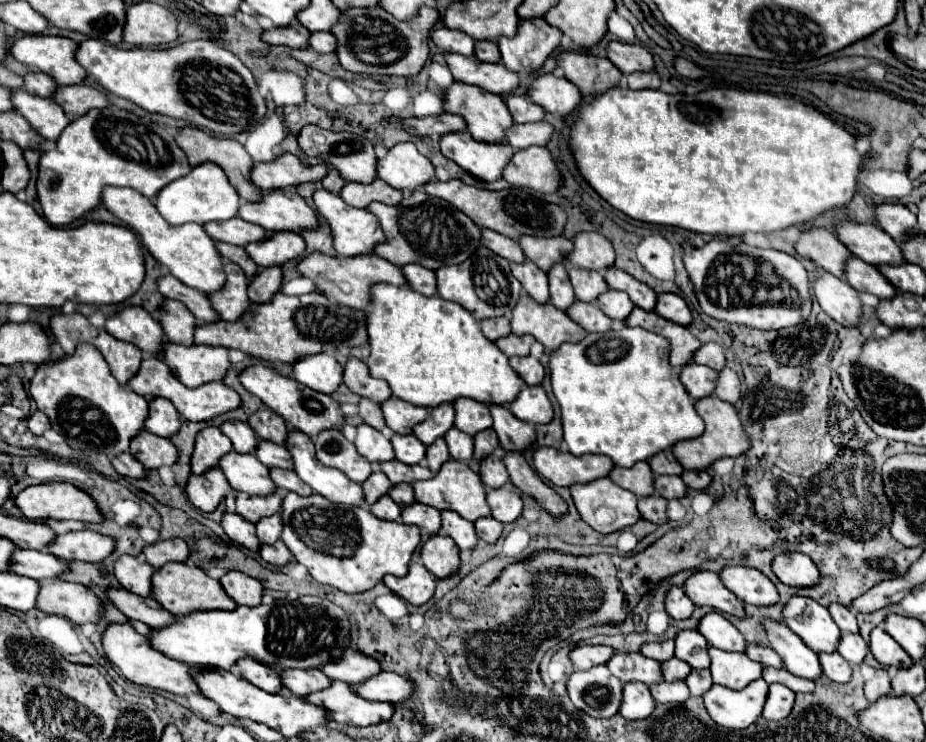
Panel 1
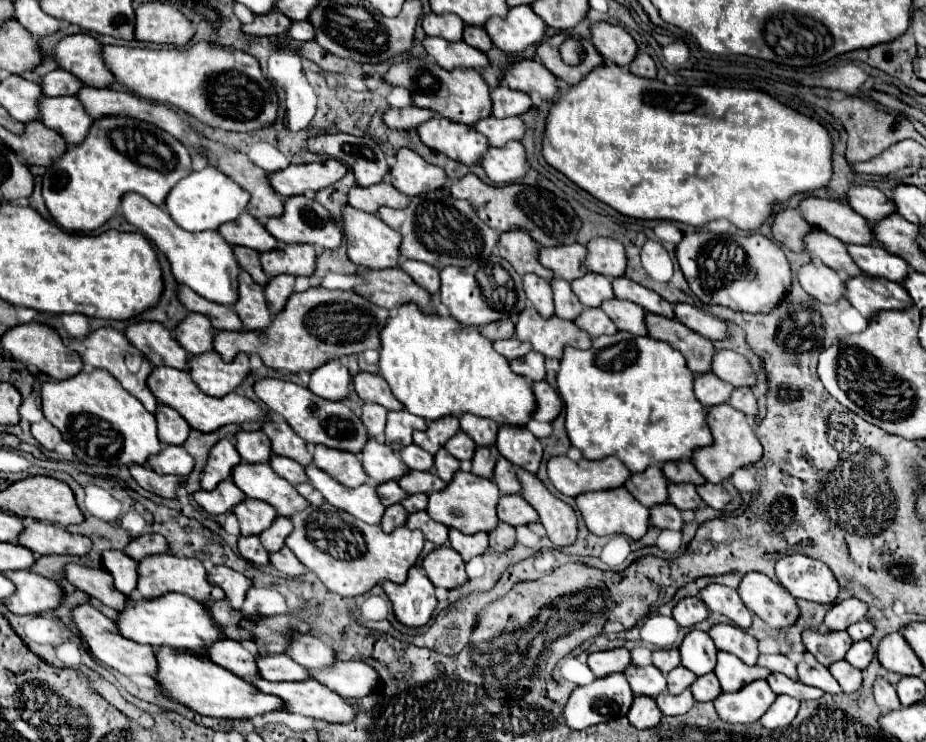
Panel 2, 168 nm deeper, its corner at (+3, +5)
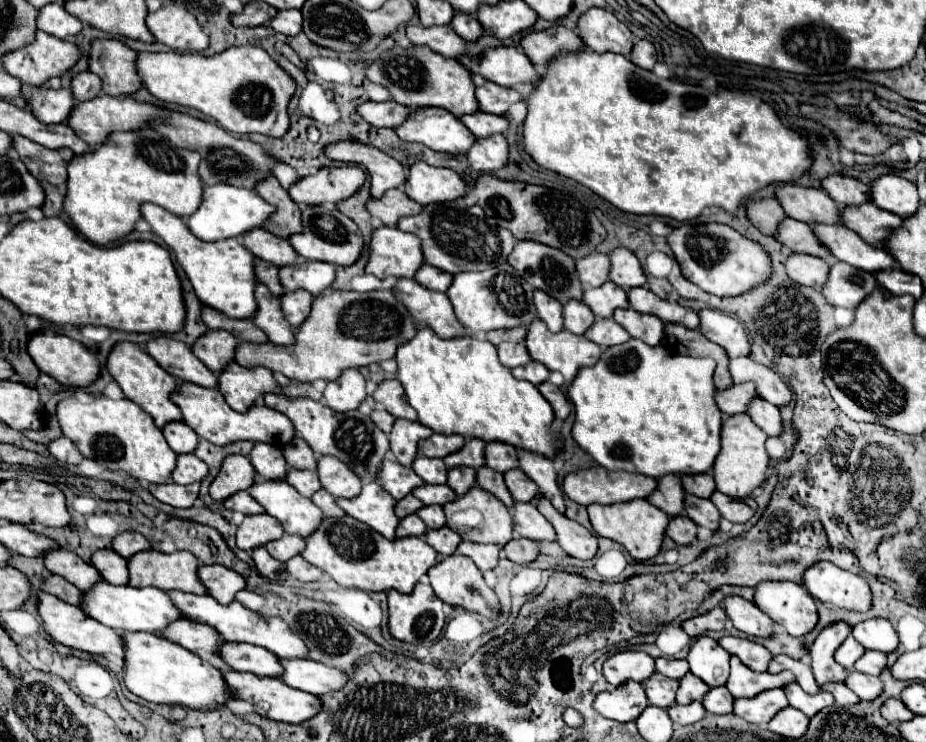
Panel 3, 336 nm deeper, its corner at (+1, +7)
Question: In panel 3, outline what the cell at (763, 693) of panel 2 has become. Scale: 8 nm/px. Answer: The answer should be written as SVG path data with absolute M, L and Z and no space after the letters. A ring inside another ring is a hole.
M784 690L762 692L756 698L742 698L734 702L734 714L750 724L768 724L782 708L788 706Z

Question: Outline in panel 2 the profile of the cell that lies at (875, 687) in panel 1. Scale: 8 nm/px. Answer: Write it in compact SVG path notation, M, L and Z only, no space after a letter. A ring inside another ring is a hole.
M876 678L876 682L874 682L874 698L876 698L876 704L880 706L882 712L890 712L890 710L900 708L900 700L896 696L894 686L884 678Z

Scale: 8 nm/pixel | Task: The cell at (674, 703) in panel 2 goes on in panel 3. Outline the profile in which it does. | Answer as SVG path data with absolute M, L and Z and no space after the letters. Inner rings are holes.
M692 702L688 706L674 704L674 706L670 706L668 714L676 726L684 726L684 724L696 724L696 720L700 720L706 714L706 710L700 702Z

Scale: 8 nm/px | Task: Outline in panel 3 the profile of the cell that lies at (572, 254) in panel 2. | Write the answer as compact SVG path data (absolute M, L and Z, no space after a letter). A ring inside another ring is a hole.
M592 252L590 256L576 262L576 270L582 284L590 284L594 288L602 286L610 274L610 258L604 254Z

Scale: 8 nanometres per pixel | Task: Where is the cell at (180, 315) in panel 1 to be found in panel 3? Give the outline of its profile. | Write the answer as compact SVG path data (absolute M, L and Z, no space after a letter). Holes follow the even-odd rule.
M224 330L206 332L192 348L194 356L200 358L212 372L220 372L226 364L234 362L234 348L238 346L238 338Z

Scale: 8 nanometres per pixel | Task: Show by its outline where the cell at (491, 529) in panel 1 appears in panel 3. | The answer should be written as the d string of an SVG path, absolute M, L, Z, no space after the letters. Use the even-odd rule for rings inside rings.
M516 538L516 540L508 542L502 550L504 550L506 558L512 560L512 562L516 562L516 564L530 564L538 556L536 544L530 542L530 540L526 540L526 538Z

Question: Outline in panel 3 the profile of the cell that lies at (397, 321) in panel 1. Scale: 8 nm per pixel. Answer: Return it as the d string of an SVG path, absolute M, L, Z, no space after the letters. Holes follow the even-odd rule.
M420 328L418 334L402 344L396 352L398 380L402 382L410 406L418 412L418 422L432 428L438 434L460 434L466 440L480 438L484 442L504 442L514 448L522 448L544 458L554 458L564 450L562 438L550 430L554 412L548 400L530 382L516 380L508 368L498 362L496 346L488 340L474 340L474 336L440 340L432 328Z

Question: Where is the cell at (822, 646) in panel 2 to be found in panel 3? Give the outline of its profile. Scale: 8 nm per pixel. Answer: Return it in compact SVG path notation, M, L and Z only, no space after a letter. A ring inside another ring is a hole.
M848 636L848 638L844 640L844 644L836 650L834 658L836 658L838 664L842 664L846 670L850 670L850 668L854 666L854 662L856 662L864 652L866 652L866 650L862 648L862 644L858 644L852 636Z

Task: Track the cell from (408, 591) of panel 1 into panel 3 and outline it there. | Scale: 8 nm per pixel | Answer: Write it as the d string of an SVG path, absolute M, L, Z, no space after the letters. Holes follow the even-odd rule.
M418 582L412 594L402 594L402 592L390 590L388 592L388 630L390 630L392 638L396 638L400 642L408 642L408 644L434 642L446 624L442 606L444 604L434 596L430 584Z

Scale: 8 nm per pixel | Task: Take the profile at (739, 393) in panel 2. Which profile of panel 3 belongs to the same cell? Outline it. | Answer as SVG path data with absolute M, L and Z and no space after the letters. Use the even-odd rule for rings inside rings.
M758 398L750 402L748 408L748 416L752 418L752 422L756 426L760 426L768 436L780 436L782 434L782 416L780 410L776 406L772 406L770 402Z

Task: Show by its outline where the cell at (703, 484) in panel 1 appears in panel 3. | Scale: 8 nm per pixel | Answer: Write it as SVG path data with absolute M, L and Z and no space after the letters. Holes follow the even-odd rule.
M714 492L714 496L710 500L716 504L722 518L726 518L732 524L744 524L754 516L754 510L750 506L746 506L742 500L734 500L722 492Z

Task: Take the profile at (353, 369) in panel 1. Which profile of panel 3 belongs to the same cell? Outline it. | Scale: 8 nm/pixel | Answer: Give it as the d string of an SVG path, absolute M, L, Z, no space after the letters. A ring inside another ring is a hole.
M384 380L378 390L374 392L374 400L382 404L394 418L404 418L404 420L416 420L414 408L406 404L406 394L402 392L402 384L398 380Z

